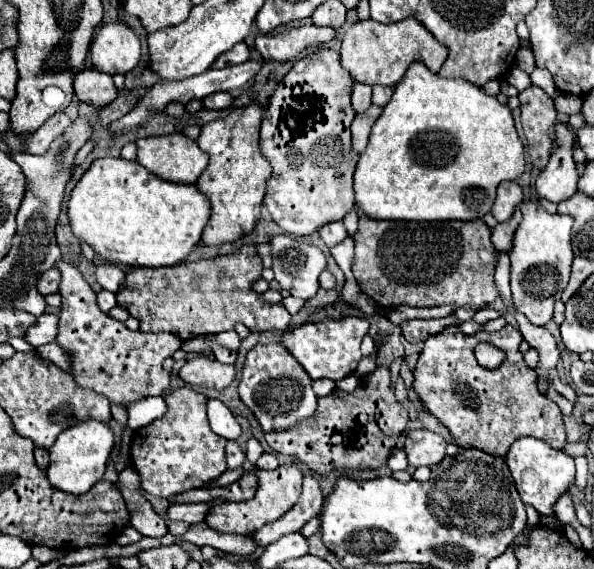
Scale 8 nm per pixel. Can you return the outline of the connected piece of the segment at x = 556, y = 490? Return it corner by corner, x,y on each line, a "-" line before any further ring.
523,437
511,445
511,449
505,457
505,463
509,465
509,471
515,479
515,485
517,485
517,491
519,491
523,503
531,505
539,515
555,515
555,509
553,509
555,503
569,489
569,485
575,479
573,457
549,447
547,443
543,443
539,439

